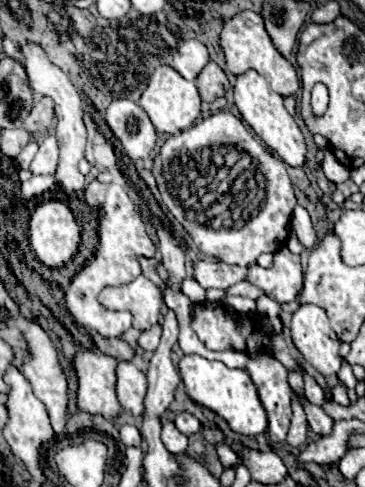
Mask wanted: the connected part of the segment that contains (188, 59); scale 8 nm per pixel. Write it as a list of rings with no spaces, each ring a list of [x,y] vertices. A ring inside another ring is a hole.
[[[184,41],[176,53],[174,53],[174,61],[172,67],[188,81],[194,81],[198,77],[198,73],[206,67],[208,63],[208,51],[200,41]]]

